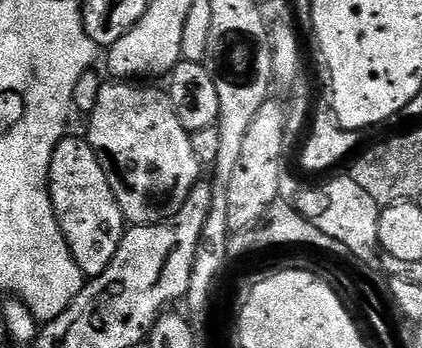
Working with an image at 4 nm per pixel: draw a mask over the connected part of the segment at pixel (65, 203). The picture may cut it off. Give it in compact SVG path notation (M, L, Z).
M73 135L63 137L52 155L49 187L58 226L68 243L68 251L72 251L72 259L76 259L76 267L80 267L83 278L100 276L108 267L108 263L112 263L120 247L120 239L128 228L128 222L122 216L120 203L116 203L116 195L108 183L108 175L104 175L104 167L100 167L100 159L96 159L96 151L91 147L89 140L82 138L81 141Z

